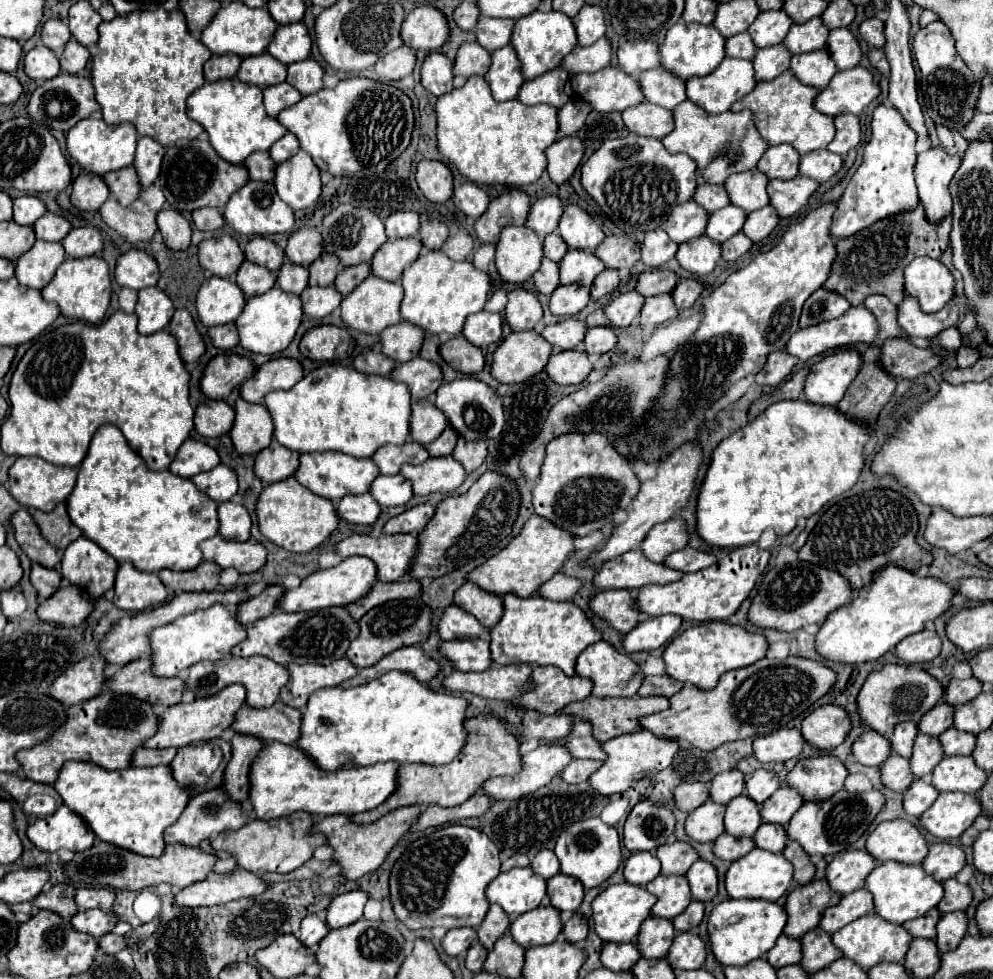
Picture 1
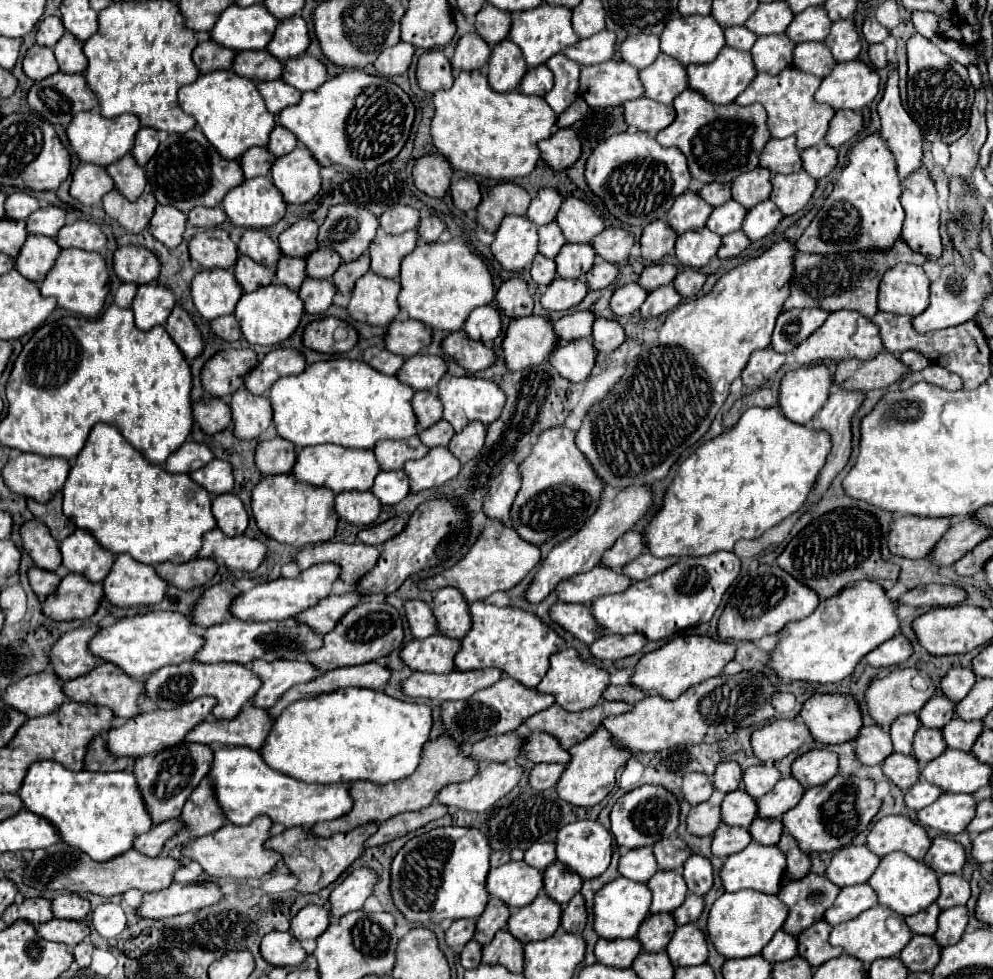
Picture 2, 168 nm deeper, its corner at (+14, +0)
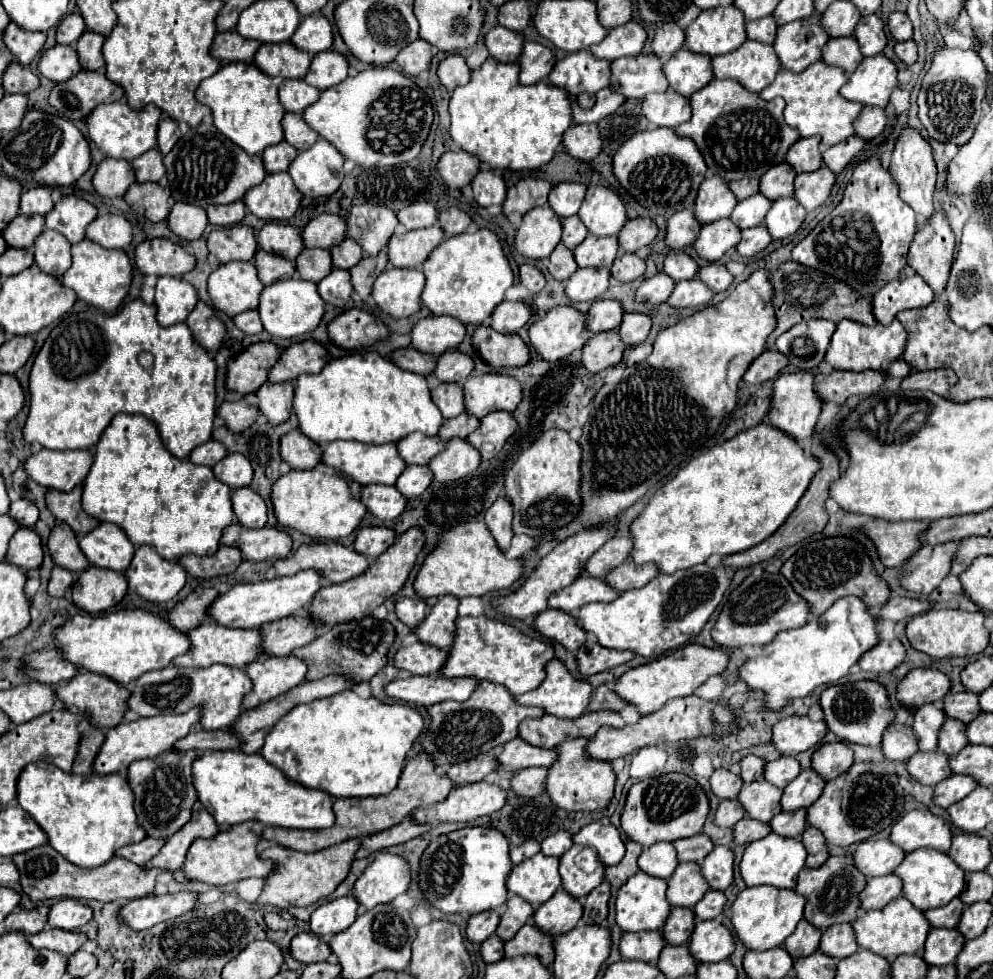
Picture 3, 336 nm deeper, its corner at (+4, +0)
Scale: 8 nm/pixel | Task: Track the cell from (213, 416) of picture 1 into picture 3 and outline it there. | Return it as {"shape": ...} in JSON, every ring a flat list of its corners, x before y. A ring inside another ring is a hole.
{"shape":[[244,398,240,400,224,400,220,406,218,406,218,416,224,418,226,422,226,428,230,432,244,432,244,428,252,426,254,420,258,418,258,408,256,406,250,406]]}

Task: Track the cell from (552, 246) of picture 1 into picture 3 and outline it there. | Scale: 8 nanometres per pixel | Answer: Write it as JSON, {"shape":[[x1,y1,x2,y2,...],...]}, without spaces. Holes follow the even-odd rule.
{"shape":[[568,216,562,222,562,244,568,248,568,250,574,250,586,236,588,236,588,230,586,226,580,222,578,216]]}

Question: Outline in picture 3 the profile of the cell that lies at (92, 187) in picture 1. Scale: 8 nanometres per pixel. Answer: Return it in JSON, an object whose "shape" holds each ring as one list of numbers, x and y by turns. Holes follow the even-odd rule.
{"shape":[[102,160,96,168,92,184,100,196,122,196,134,184,134,172,126,160]]}

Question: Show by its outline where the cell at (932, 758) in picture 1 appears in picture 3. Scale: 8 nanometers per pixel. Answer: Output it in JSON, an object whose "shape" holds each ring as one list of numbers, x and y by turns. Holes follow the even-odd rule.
{"shape":[[946,718,946,722,942,724,940,732,938,732,938,750,944,752,946,756,954,756,956,752,960,752,968,740,964,736,964,724,960,724,958,720]]}

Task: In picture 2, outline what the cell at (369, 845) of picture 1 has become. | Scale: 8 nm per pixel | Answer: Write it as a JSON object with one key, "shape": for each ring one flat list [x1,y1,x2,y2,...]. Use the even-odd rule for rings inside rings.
{"shape":[[364,824,344,834,334,834,330,838,318,838,318,836,312,836,310,832,306,834,302,828,290,828,278,836,268,838,266,848,278,852,284,864,288,866,288,870,298,878,298,884,294,886,296,892,314,894,326,888,328,884,332,884,364,852,366,838,374,834,376,830,378,830,376,824]]}

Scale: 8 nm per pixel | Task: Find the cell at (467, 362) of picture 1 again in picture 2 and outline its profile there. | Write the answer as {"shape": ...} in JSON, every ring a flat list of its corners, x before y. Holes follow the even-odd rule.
{"shape":[[464,330,452,332,444,340,442,350,446,352,446,356,450,356,454,362,458,362,460,366,464,366,470,372,486,370,498,360,496,352,490,346,476,342,476,340,470,340]]}

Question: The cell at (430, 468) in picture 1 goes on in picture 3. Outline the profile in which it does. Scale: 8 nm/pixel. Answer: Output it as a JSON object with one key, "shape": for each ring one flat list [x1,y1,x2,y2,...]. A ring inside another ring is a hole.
{"shape":[[462,438,446,442,446,450,434,456,428,464,436,482,452,482,474,472,480,464,480,454]]}

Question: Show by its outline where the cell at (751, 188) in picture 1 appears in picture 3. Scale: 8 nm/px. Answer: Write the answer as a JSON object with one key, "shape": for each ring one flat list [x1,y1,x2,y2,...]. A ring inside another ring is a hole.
{"shape":[[782,162,776,168,770,168,762,178,760,178,760,192,768,198,768,200,778,200,784,196,792,196,794,194,794,170]]}

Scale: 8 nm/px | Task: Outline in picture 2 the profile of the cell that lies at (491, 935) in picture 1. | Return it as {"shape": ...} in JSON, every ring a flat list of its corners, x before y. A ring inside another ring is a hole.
{"shape":[[490,898,486,910,478,918,474,940,478,940,482,946,490,944,494,934,508,926,508,918,510,918,510,908,506,904,502,904,502,900]]}

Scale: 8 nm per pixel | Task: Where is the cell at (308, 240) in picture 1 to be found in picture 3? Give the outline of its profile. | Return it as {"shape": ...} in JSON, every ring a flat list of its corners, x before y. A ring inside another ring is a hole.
{"shape":[[320,214,312,218,304,232,304,248,332,248,344,240,344,218,334,214]]}

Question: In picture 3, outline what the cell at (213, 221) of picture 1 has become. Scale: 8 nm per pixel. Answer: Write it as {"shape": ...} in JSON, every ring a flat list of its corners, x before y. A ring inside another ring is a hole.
{"shape":[[238,200,226,206,212,206,206,208,206,214,214,226,234,226,244,218,244,202]]}

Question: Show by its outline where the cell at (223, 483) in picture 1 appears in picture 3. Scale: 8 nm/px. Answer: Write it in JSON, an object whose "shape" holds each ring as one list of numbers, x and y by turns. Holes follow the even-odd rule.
{"shape":[[234,452,234,454,228,454,224,460,220,460,220,464,214,466,214,476,226,486,230,486,230,490,244,488,252,480,252,466,242,454]]}

